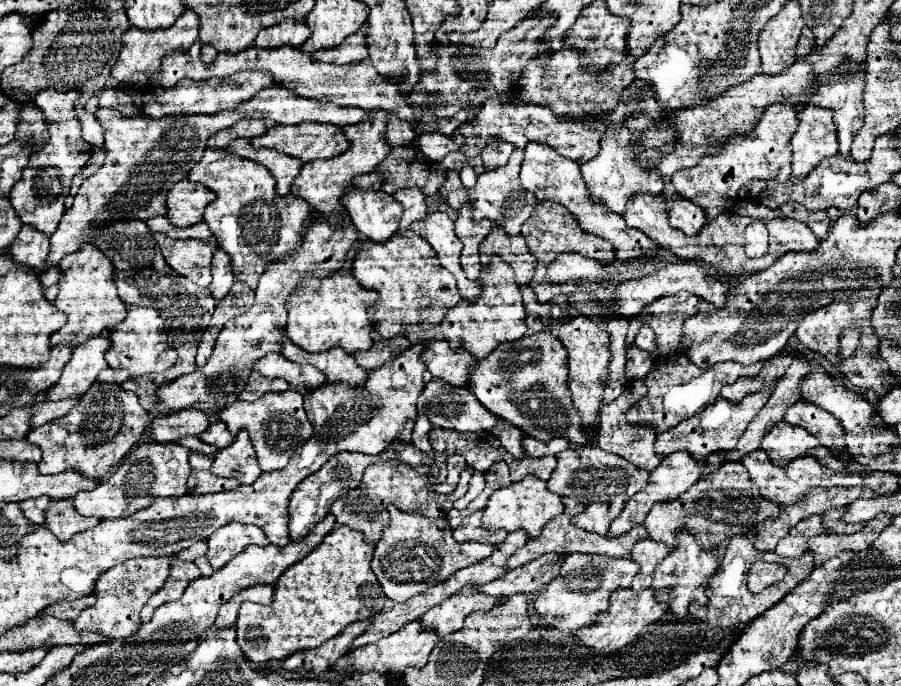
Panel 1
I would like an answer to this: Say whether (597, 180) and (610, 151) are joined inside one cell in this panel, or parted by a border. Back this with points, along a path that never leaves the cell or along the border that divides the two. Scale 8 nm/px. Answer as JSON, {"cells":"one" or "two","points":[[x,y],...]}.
{"cells":"one","points":[[606,166]]}

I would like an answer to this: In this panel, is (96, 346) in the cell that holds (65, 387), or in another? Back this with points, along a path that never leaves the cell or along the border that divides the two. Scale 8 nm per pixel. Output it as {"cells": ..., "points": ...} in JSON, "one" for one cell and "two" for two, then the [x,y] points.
{"cells":"one","points":[[78,365]]}

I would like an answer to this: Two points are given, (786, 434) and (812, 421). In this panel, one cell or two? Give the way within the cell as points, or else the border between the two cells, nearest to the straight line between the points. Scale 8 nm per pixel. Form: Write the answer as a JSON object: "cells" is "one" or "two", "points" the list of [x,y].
{"cells":"two","points":[[784,420],[791,425],[803,427],[805,431],[814,435],[817,441],[823,447],[826,447],[833,457],[840,459],[842,462],[847,462]]}

